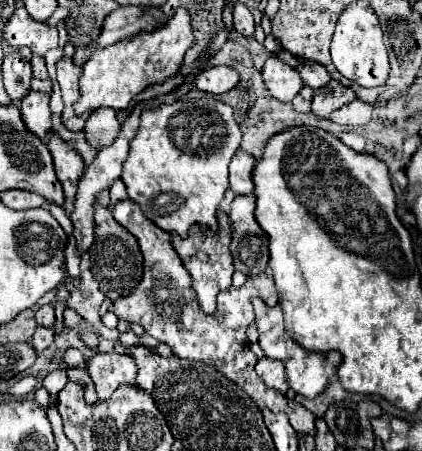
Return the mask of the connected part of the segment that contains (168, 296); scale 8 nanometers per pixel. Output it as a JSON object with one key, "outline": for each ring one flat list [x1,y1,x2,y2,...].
{"outline":[[121,201,113,209,113,217,121,227,125,227,131,235,135,235,139,249,143,253,143,279,137,285,137,291,133,295,127,295,125,299,115,299,111,309,119,319,139,323,147,335,155,337,161,343,167,343,173,349,173,355,181,359,193,359,205,365,215,367,221,375,225,375,229,381,237,383,255,403,259,409,267,407,271,411,285,411,291,419,291,427,305,435,315,435,315,417,311,411,307,411,303,405,289,401,283,393,269,389,259,375,255,373,257,357,249,349,249,341,245,337,247,327,253,323,255,313,251,307,251,299,259,295,267,305,277,305,279,296,271,275,251,275,247,277,247,283,241,289,231,287,225,293,219,293,217,297,217,309,215,313,207,315,201,311,195,299,195,291,191,287,191,277,187,269,183,267,181,259,175,255,171,237,167,231,161,231,157,225,153,225,141,209,137,209,135,203]]}

